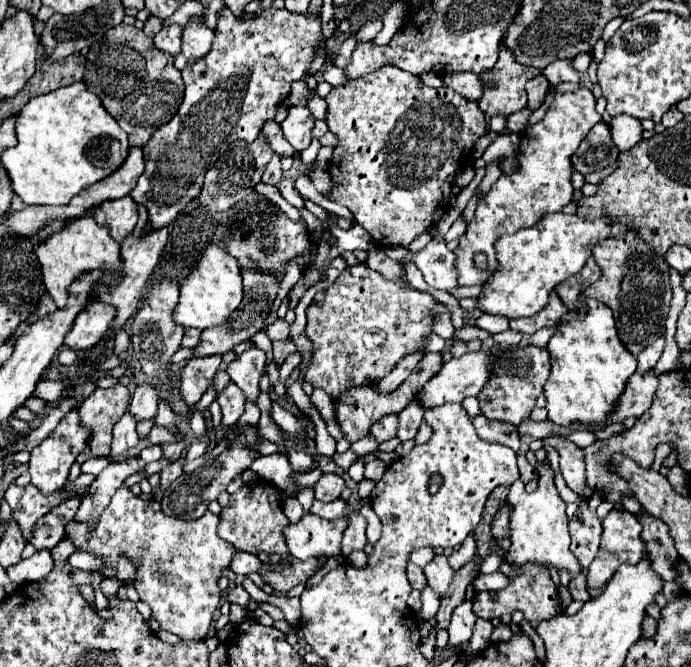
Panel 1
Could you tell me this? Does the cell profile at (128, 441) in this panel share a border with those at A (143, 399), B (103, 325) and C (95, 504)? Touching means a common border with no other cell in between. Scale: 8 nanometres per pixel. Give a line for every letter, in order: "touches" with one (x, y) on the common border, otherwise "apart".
A: touches (132, 416)
B: apart
C: touches (121, 462)

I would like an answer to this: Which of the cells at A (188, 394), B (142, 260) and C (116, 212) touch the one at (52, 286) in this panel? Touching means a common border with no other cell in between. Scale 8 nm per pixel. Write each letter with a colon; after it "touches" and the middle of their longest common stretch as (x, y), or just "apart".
A: apart
B: touches (119, 280)
C: touches (106, 228)

